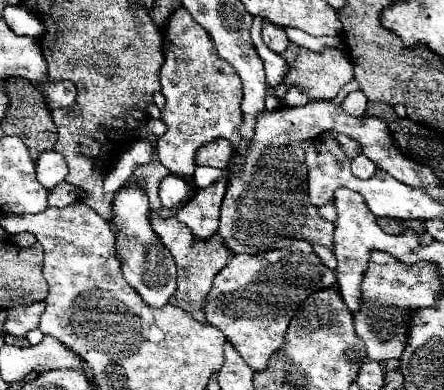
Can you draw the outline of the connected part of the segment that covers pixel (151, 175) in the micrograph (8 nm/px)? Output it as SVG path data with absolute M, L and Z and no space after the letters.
M153 156L153 160L151 160L149 164L145 164L145 166L139 166L139 168L133 172L131 180L129 180L129 182L139 182L139 180L143 178L143 186L145 186L145 190L147 190L147 194L149 194L149 200L151 200L149 218L151 218L153 212L159 212L159 214L163 214L163 216L173 216L175 210L177 210L177 208L167 210L167 208L163 208L161 202L159 202L159 182L161 182L161 178L167 176L167 174L169 174L169 172L165 170L165 166L161 166L161 162Z

